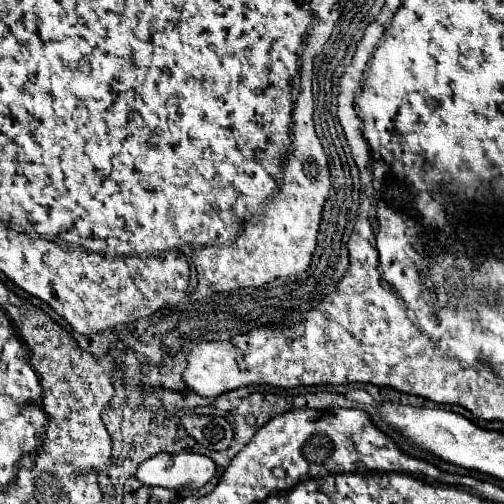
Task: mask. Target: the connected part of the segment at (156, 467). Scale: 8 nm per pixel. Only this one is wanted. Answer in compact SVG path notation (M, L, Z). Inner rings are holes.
M161 453L143 461L135 477L145 487L181 489L191 485L191 489L199 489L211 481L215 471L215 463L197 453Z

